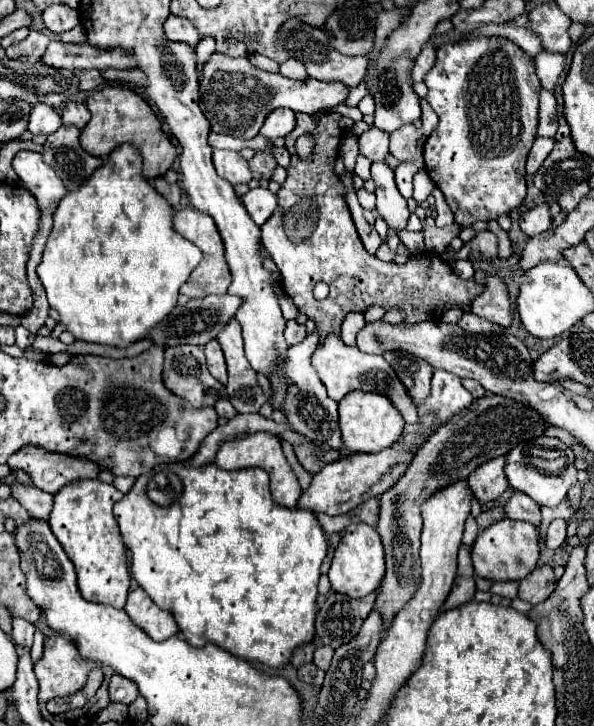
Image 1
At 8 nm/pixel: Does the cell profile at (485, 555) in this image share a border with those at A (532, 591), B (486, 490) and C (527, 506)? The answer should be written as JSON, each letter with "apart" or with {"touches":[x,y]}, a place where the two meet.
{"A":{"touches":[528,573]},"B":"apart","C":{"touches":[522,520]}}

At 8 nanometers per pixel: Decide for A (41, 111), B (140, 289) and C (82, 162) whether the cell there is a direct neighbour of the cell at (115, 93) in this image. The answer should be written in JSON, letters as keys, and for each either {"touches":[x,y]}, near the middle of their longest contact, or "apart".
{"A":"apart","B":{"touches":[140,156]},"C":{"touches":[86,150]}}

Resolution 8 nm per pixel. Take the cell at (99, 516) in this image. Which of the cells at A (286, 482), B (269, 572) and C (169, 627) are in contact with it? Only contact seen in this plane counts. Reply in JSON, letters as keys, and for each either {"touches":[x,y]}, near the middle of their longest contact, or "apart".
{"A":"apart","B":{"touches":[118,525]},"C":{"touches":[126,599]}}

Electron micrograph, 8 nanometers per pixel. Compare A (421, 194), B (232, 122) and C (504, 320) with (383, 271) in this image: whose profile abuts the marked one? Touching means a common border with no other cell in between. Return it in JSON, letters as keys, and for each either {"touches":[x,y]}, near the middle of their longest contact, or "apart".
{"A":"apart","B":{"touches":[311,113]},"C":{"touches":[477,296]}}

